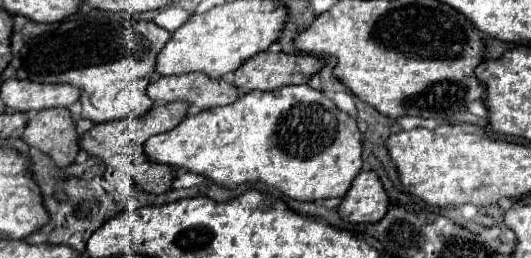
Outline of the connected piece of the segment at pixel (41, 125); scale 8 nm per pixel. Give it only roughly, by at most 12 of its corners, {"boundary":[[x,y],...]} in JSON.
{"boundary":[[68,109],[38,111],[22,139],[68,167],[78,133]]}

